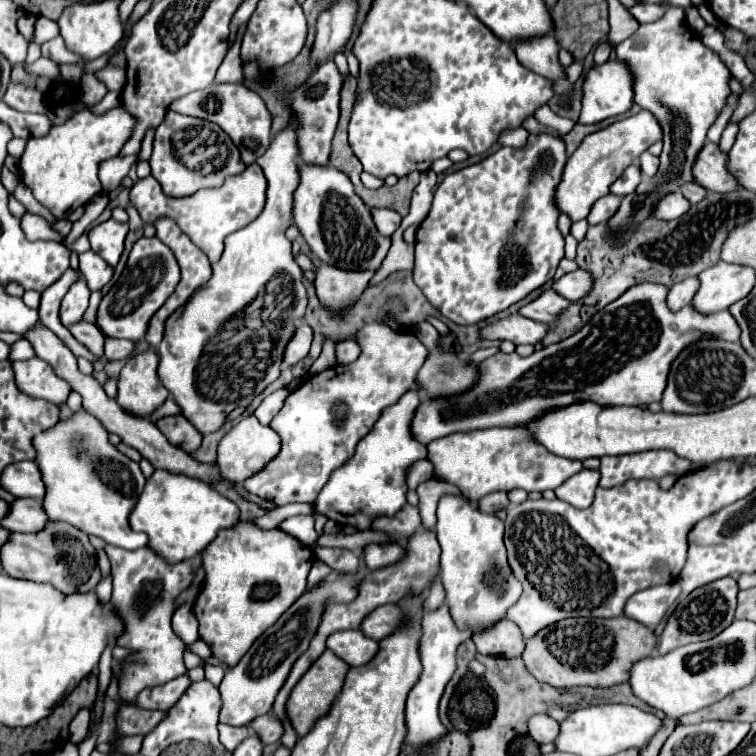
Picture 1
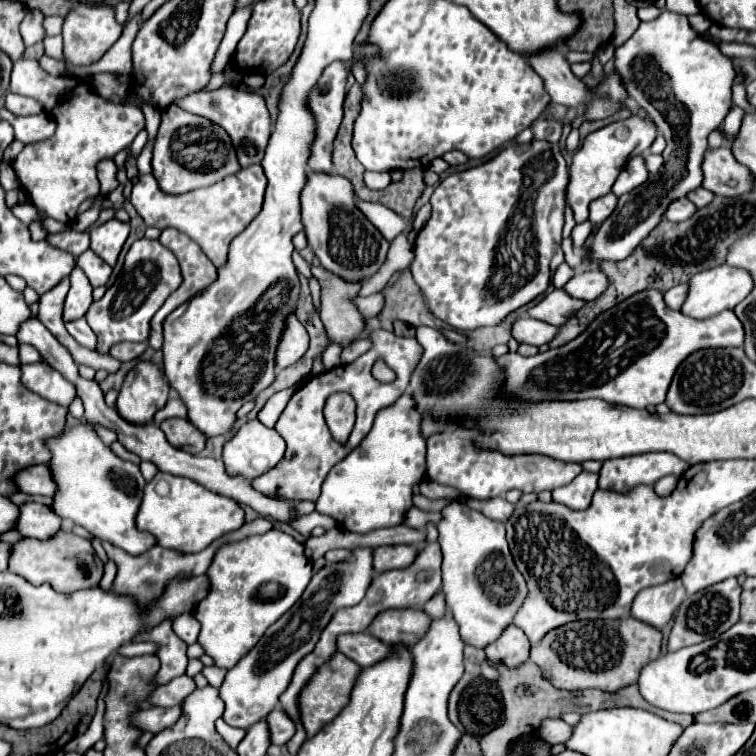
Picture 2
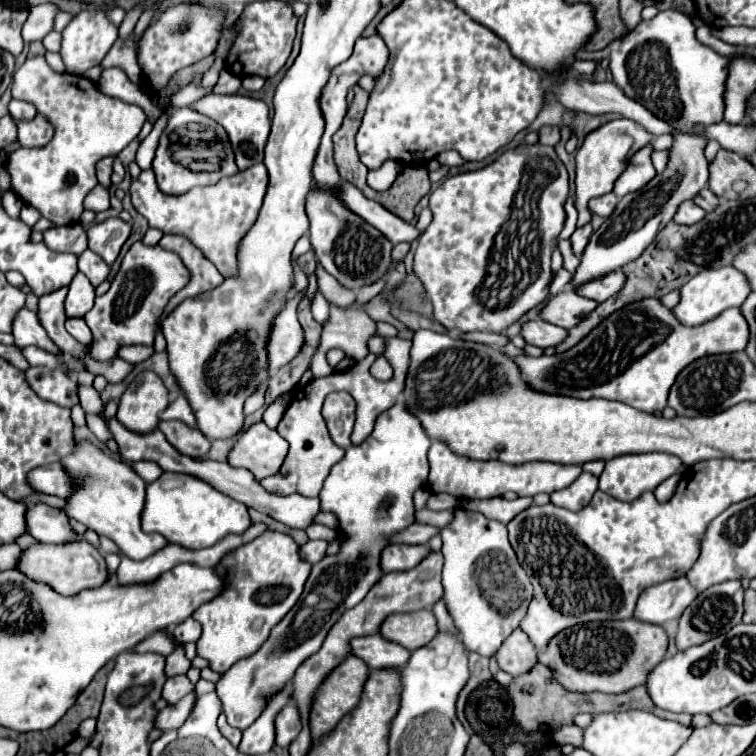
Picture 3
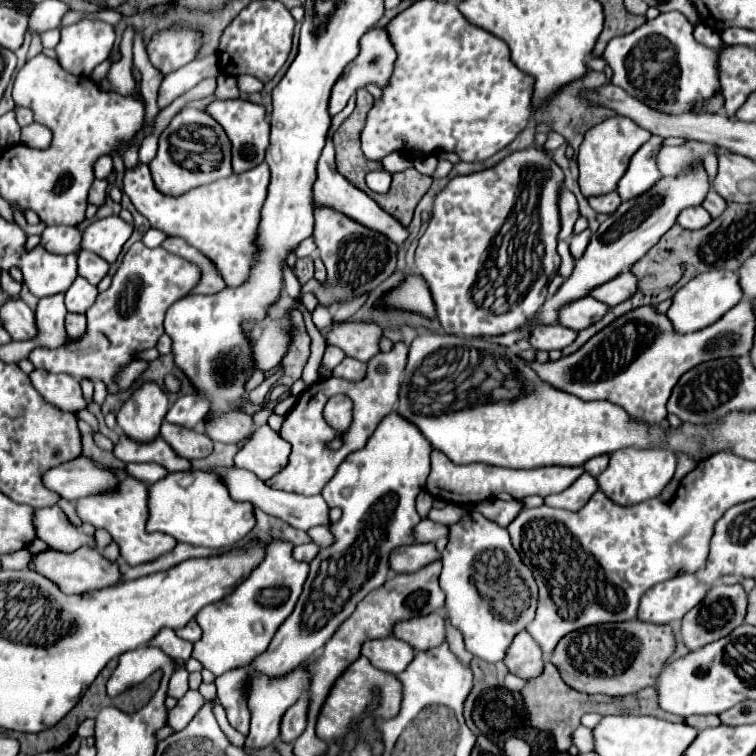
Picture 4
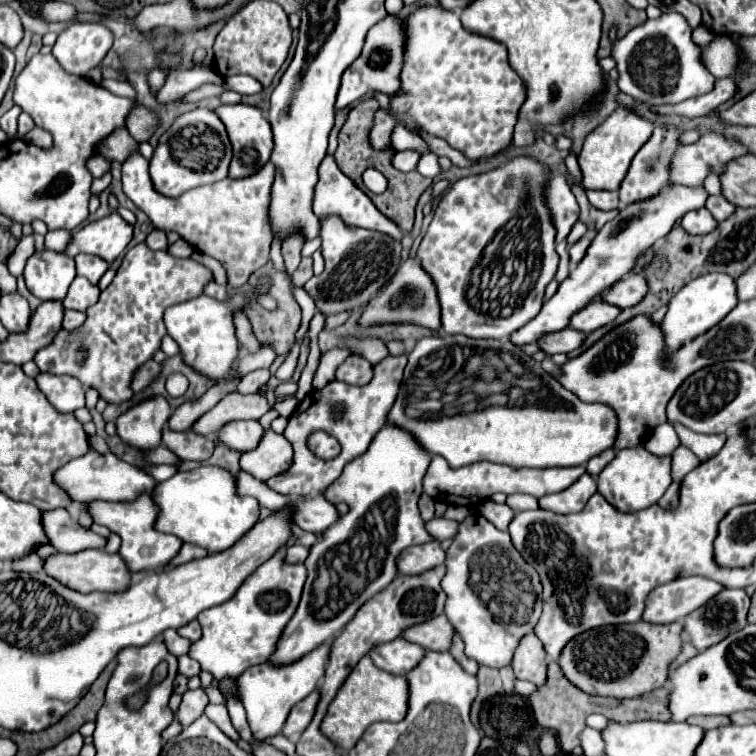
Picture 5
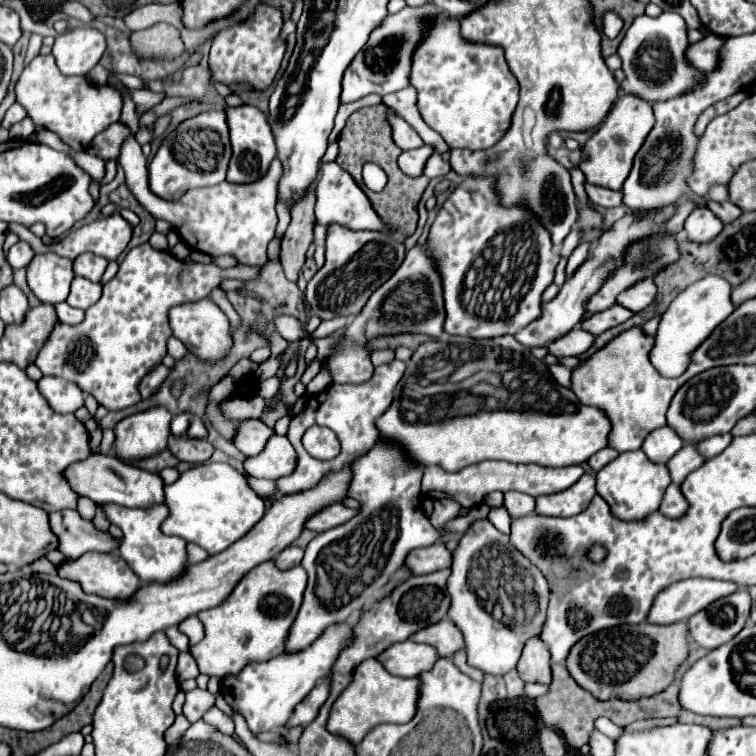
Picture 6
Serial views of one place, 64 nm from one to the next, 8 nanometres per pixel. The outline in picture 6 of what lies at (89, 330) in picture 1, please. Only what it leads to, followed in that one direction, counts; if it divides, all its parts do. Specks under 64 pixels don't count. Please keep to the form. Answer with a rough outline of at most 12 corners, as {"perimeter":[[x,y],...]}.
{"perimeter":[[66,302],[54,304],[58,320],[78,324],[84,310],[72,308]]}

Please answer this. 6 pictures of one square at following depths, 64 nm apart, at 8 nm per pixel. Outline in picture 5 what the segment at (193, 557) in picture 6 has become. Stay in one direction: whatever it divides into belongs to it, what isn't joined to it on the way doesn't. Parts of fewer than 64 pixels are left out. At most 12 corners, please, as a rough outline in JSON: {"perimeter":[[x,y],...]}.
{"perimeter":[[184,544],[172,566],[180,566],[208,552],[196,544]]}

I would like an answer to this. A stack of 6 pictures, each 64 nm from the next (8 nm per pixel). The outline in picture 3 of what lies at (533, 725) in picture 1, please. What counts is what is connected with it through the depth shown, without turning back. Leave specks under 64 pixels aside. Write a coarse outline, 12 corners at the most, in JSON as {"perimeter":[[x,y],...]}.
{"perimeter":[[564,726],[554,734],[554,740],[580,748],[584,730]]}

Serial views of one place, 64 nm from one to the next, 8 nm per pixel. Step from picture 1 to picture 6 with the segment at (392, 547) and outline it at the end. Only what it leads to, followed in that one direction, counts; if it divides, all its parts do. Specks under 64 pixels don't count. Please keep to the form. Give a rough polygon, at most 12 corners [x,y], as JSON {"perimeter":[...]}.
{"perimeter":[[444,542],[416,548],[408,554],[410,570],[430,574],[452,566]]}

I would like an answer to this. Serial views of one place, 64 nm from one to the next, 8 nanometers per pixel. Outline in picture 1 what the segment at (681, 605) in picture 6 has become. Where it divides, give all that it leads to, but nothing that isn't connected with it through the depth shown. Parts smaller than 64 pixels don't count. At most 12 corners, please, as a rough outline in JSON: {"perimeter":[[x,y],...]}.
{"perimeter":[[680,584],[630,596],[624,614],[656,628],[680,596]]}

